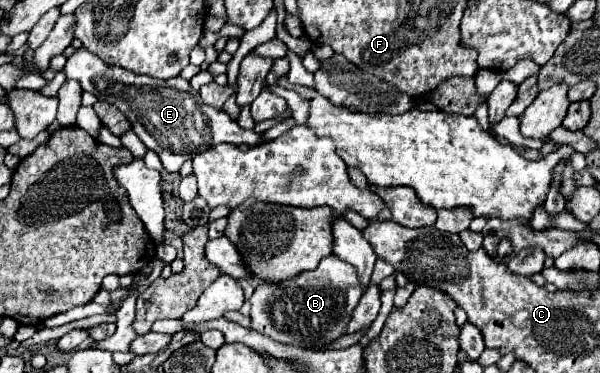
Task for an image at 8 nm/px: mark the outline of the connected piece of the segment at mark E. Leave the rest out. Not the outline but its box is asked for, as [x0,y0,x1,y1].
[63,48,265,172]

